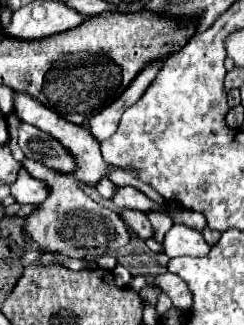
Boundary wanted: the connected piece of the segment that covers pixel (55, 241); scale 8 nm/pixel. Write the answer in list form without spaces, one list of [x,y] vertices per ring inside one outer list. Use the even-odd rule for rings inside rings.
[[[24,159],[24,167],[32,177],[48,181],[50,195],[44,203],[38,205],[38,209],[32,213],[32,217],[26,219],[24,229],[32,237],[32,245],[26,245],[24,265],[30,263],[52,263],[50,257],[52,251],[58,251],[62,255],[74,257],[74,259],[86,259],[86,257],[100,257],[106,253],[114,253],[130,243],[130,233],[124,225],[124,221],[110,209],[98,205],[92,201],[72,179],[66,179],[58,175],[56,171],[44,167],[42,163],[30,163],[30,159]],[[46,251],[46,253],[42,253]]]

